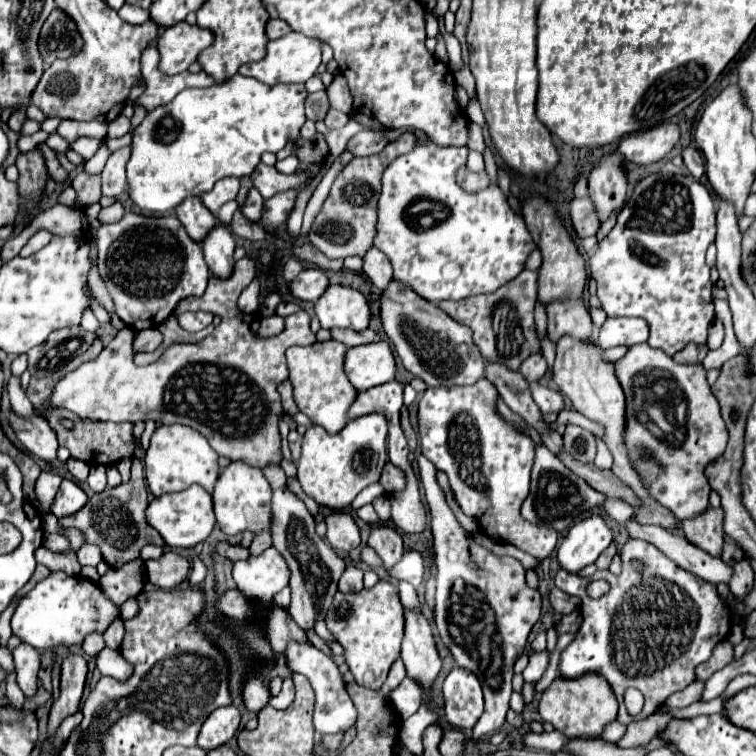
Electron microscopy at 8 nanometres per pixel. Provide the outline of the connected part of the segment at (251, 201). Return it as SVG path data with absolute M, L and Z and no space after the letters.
M251 187L249 193L247 193L247 201L239 207L239 211L241 211L249 221L257 223L257 221L261 219L261 209L263 209L263 197L261 197L261 193L259 193L255 187Z

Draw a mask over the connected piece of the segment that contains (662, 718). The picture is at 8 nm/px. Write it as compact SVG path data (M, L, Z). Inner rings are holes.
M659 711L653 713L653 717L647 717L645 721L635 721L631 725L627 725L627 731L617 745L619 747L635 747L635 745L649 743L653 737L657 737L657 733L661 729L665 729L665 725L669 721L671 721L671 715L663 715Z

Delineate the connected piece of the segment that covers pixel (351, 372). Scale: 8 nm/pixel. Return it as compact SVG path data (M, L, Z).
M377 341L347 349L345 375L357 391L391 381L395 377L395 359L389 343Z

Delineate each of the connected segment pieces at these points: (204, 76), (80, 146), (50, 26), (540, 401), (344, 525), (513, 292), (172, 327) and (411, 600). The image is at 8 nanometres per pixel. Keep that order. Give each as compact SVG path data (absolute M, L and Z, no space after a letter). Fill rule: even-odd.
M155 41L143 53L141 71L143 71L143 79L147 83L147 87L133 101L133 105L143 107L145 111L153 111L153 109L157 109L157 105L167 105L183 89L189 89L189 87L209 87L209 85L217 83L205 71L201 71L201 73L185 71L185 73L179 73L179 75L173 75L173 77L161 73L159 71L159 49L157 49Z
M81 137L81 139L77 139L75 143L71 143L71 149L73 149L73 151L77 151L81 157L91 159L91 157L97 153L97 149L99 149L101 144L102 141L100 139Z
M55 9L43 23L39 33L39 53L43 57L43 63L51 65L55 59L67 59L71 55L77 55L81 47L83 39L71 17Z
M529 383L533 401L539 405L543 413L559 413L563 409L563 397L559 391L539 385L539 383Z
M335 511L335 513L327 515L325 521L327 521L327 541L331 543L333 549L351 551L351 549L359 547L359 543L361 543L359 527L349 513Z
M525 269L517 279L509 281L507 285L499 287L495 293L487 295L475 295L457 301L441 301L437 307L445 311L451 319L455 319L461 325L471 327L473 331L473 341L481 349L485 361L489 363L501 363L511 371L517 371L525 357L529 353L539 353L541 345L537 339L537 329L535 329L535 319L533 319L533 307L537 299L537 271ZM505 305L505 309L499 309L495 315L495 307Z
M171 315L165 323L159 325L161 333L163 333L163 345L161 349L167 349L169 345L173 343L195 343L195 341L201 341L209 331L201 331L201 333L187 333L185 329L179 327L179 323L175 321L175 317Z
M399 581L399 597L401 597L403 607L407 607L407 609L419 609L419 599L417 599L417 593L415 593L413 585Z

